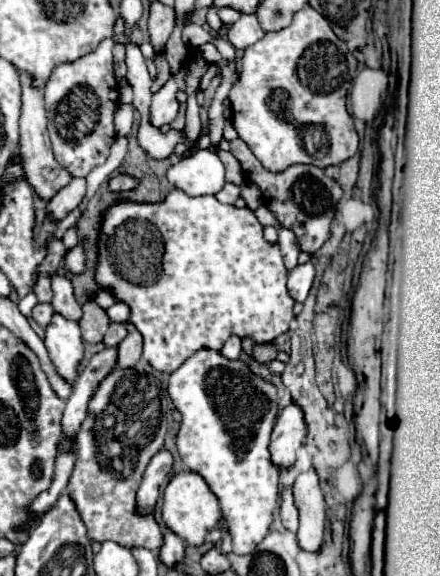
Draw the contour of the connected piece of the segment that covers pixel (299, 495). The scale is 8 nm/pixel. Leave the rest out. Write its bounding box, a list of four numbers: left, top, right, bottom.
[293,470,325,552]

